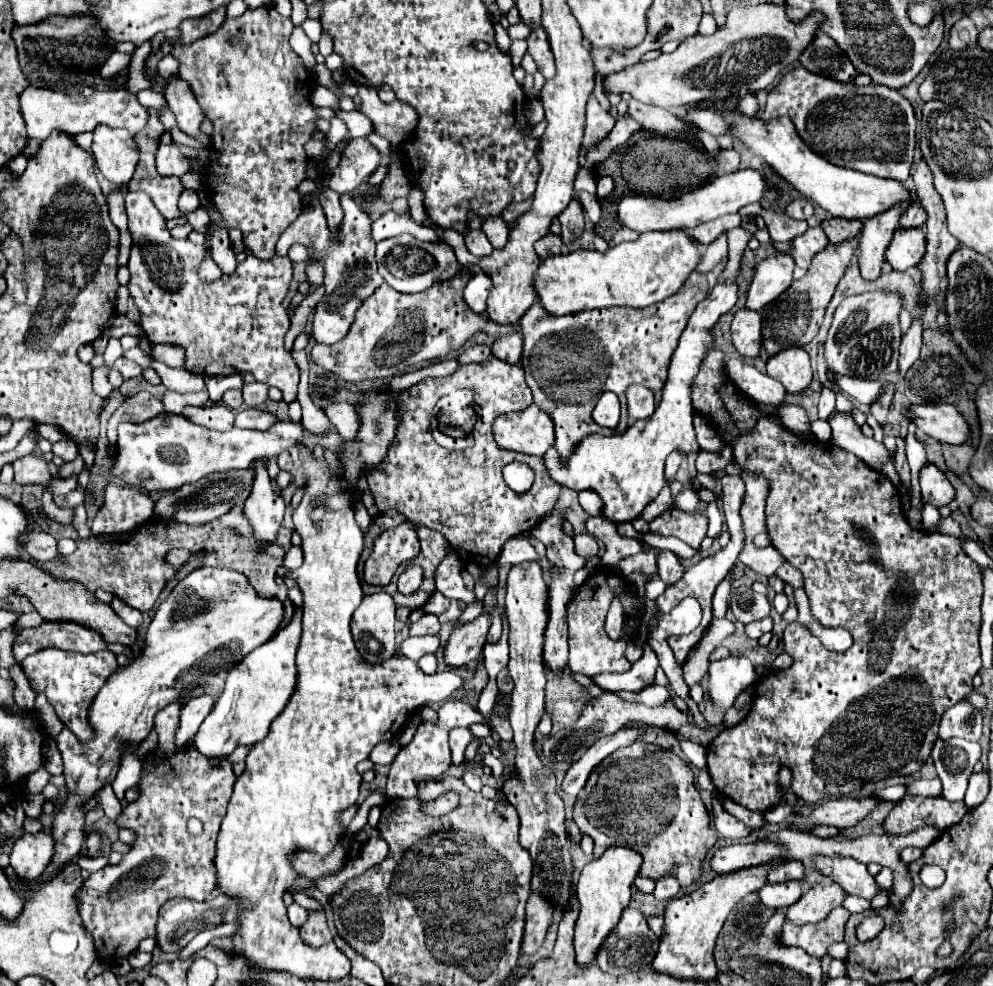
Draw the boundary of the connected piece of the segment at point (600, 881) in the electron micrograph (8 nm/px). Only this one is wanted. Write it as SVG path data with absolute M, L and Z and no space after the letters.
M626 847L608 849L604 857L590 861L582 869L576 885L576 895L580 901L580 915L576 919L576 935L574 935L578 965L586 967L594 963L604 939L618 925L622 911L630 905L630 885L638 877L638 869L640 869L640 855L632 853L632 849L626 849Z

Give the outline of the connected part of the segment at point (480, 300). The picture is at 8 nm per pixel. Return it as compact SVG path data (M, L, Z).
M478 273L468 281L464 289L464 299L474 313L484 313L490 291L492 291L492 279L486 273Z

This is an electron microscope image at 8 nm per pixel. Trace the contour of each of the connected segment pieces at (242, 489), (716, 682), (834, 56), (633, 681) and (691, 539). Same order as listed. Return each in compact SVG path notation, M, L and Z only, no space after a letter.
M252 467L250 469L234 469L234 471L226 471L226 473L212 473L204 479L200 479L198 483L186 483L182 487L178 487L176 491L164 493L156 501L154 513L160 519L202 525L202 521L218 519L224 513L228 513L230 509L242 507L252 491L252 483L254 483L254 469Z
M730 655L710 663L708 693L718 711L726 711L734 705L736 697L756 681L754 665L744 655Z
M818 31L814 41L802 51L800 63L802 67L806 67L816 75L830 77L844 83L848 83L850 79L854 81L854 77L858 75L858 71L844 55L844 51L824 31Z
M644 645L644 655L632 665L628 673L600 673L594 677L594 685L604 691L642 691L654 683L654 671L659 661L656 653Z
M672 507L650 523L650 531L658 535L678 535L690 547L700 547L708 531L708 517L704 513L690 515Z

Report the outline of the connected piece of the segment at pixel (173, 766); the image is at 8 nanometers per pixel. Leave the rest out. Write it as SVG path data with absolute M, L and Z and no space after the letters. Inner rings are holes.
M194 745L178 749L170 757L162 757L152 765L152 769L142 773L138 783L140 797L126 803L120 817L116 819L116 825L128 825L128 829L136 833L136 843L132 845L130 853L122 857L120 865L106 865L104 869L90 875L90 879L84 881L84 893L80 893L80 915L84 919L84 927L88 927L88 933L92 933L96 941L100 961L114 965L134 953L142 939L154 937L158 909L168 899L188 897L194 901L206 901L212 895L216 889L216 835L220 831L222 817L226 815L226 805L234 783L236 775L228 757L206 757ZM190 817L202 821L204 829L200 835L190 835L186 831L186 821Z

